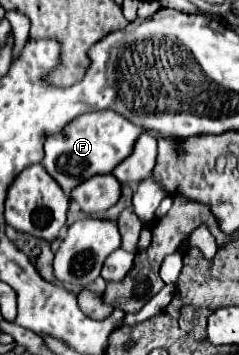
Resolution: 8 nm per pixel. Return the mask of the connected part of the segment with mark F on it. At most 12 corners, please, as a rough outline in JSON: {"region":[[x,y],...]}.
{"region":[[113,110],[77,116],[45,142],[45,170],[69,194],[111,174],[141,134]]}

